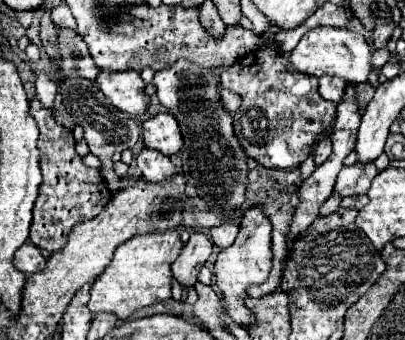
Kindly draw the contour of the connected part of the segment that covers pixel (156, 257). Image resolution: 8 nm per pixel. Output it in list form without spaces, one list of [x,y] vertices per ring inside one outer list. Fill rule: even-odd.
[[[176,230],[166,232],[154,232],[144,236],[134,236],[122,246],[116,248],[112,262],[106,266],[106,270],[96,278],[92,290],[90,290],[90,302],[88,308],[98,312],[112,312],[120,320],[126,320],[132,312],[164,302],[172,298],[172,280],[170,266],[176,260],[178,252],[182,248],[182,240]]]

